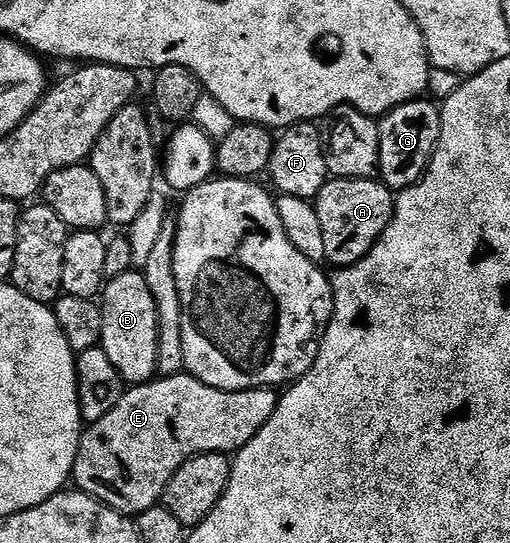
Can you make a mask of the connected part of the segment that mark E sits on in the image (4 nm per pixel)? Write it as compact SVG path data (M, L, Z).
M190 374L165 375L146 383L129 386L123 397L102 417L102 421L89 423L83 428L78 457L72 470L72 479L79 490L112 507L122 515L135 517L146 509L157 506L164 498L164 490L174 473L190 457L202 453L235 453L255 437L258 429L274 417L280 395L271 387L249 391L223 391L214 389Z

